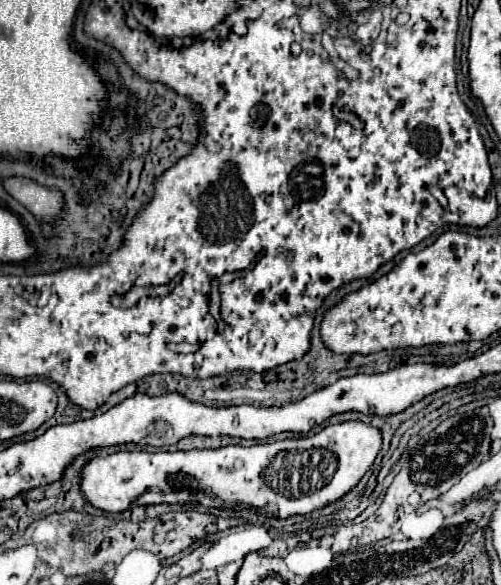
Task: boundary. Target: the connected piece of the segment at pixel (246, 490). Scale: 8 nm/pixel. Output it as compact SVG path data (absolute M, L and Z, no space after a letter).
M345 421L339 425L329 425L317 435L283 439L275 443L263 443L253 447L227 445L219 449L193 449L193 451L133 451L133 453L113 453L107 457L91 459L81 473L81 491L91 505L107 513L127 511L131 505L159 505L159 503L179 503L179 505L203 505L209 509L227 507L251 507L265 517L287 519L291 515L307 515L311 511L323 509L347 495L361 477L371 469L377 453L381 449L381 431L365 425L363 421Z

